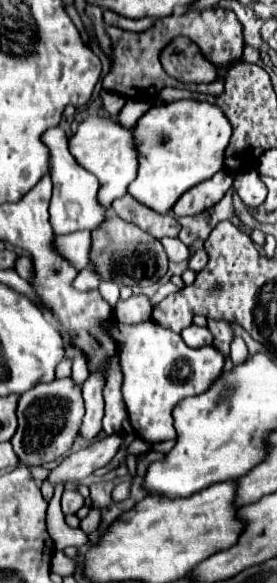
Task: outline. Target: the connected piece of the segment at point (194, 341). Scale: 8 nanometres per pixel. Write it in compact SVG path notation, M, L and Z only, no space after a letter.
M189 326L181 332L183 340L187 346L191 348L201 348L201 346L209 346L213 344L213 334L209 332L209 328L199 328L199 326Z

